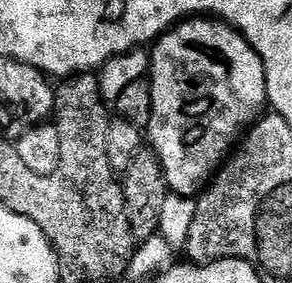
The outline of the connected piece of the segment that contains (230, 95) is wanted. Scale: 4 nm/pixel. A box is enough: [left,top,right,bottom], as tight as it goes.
[148,16,267,199]

